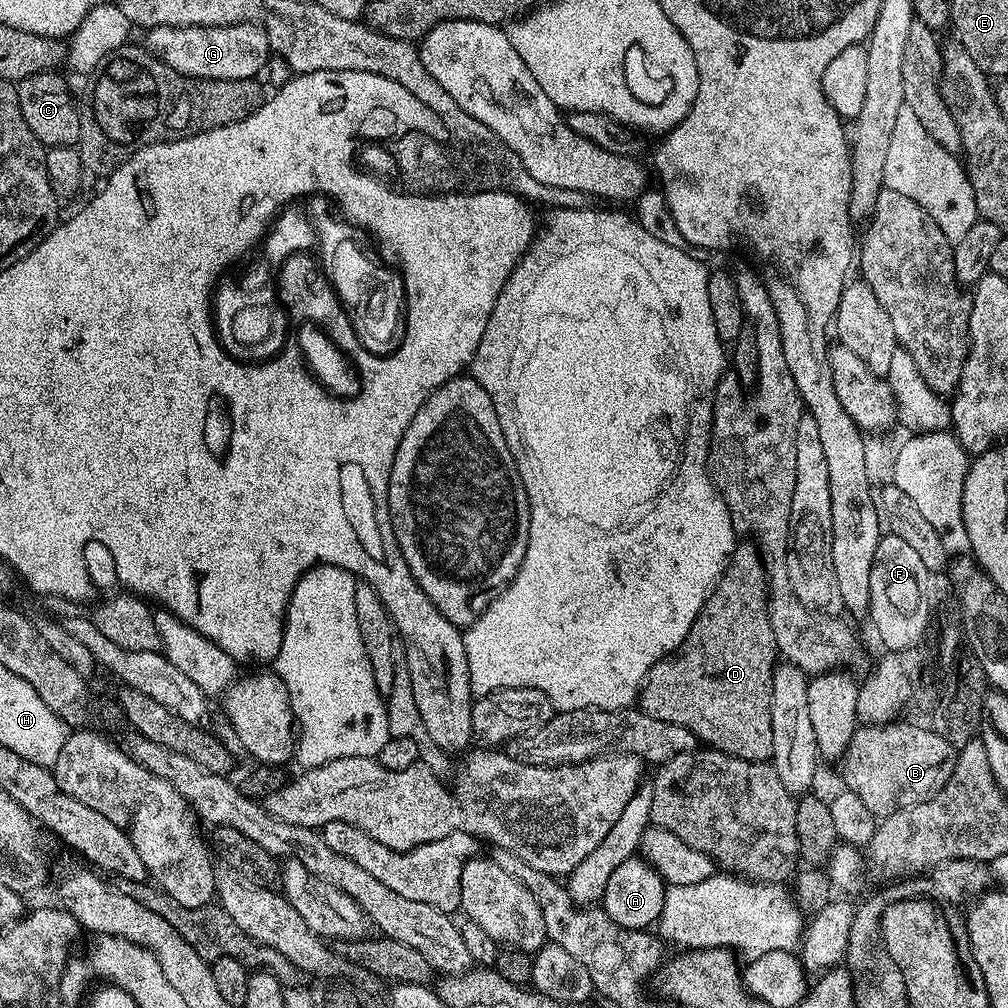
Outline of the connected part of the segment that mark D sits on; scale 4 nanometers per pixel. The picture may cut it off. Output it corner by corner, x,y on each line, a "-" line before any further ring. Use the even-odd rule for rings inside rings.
737,543
735,552
732,553
732,560
721,574
712,593
708,595
708,601
704,603
704,609
698,614
694,626
686,634
684,641
679,644
676,651
670,656
659,660
648,672
644,679
644,685
640,687
640,699
638,707
641,712
650,714
650,718
662,718
662,722
674,722
686,726
696,736
697,741
704,740
709,749
717,752
724,752
727,756
737,756
743,760
762,760
765,762
772,759
772,747
774,746
774,730
772,729
772,671
778,663
778,653
774,642
774,626
770,624
768,613
768,582
764,571
764,561
757,549
751,543

